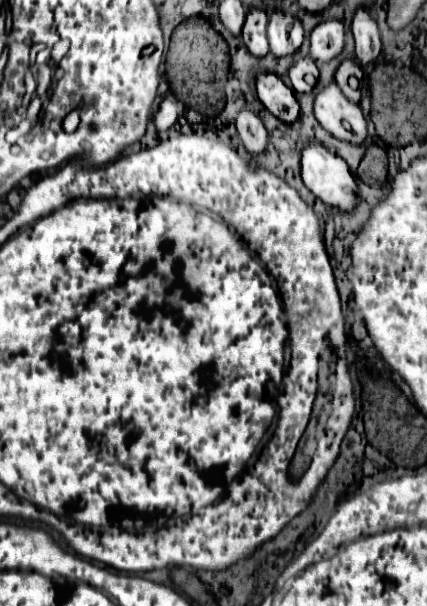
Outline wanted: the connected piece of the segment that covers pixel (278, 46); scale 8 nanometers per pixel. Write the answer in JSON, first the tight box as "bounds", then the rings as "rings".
{"bounds":[268,10,304,56],"rings":[[[276,10],[268,22],[268,42],[274,56],[286,56],[300,48],[304,32],[290,32],[288,26],[294,22],[294,16],[284,10]]]}

